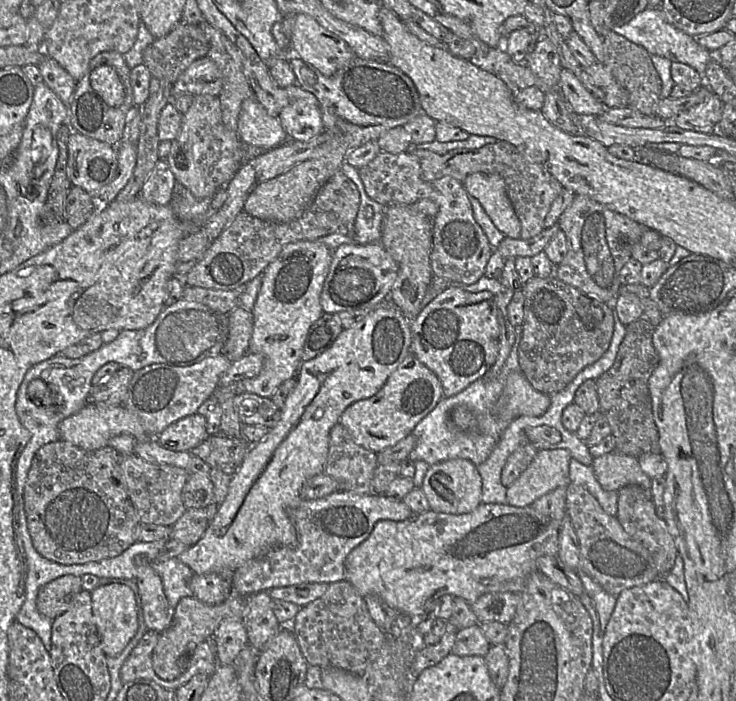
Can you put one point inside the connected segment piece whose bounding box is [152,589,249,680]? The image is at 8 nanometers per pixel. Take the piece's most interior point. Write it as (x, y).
(194, 621)

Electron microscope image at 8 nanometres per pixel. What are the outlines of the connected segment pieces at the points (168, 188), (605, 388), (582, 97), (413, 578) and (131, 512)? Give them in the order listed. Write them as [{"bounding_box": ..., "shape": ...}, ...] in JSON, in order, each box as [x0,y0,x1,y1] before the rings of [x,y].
[{"bounding_box":[139,159,176,205],"shape":[[[160,159],[142,186],[139,197],[149,203],[168,205],[175,182],[176,178],[166,159]]]},{"bounding_box":[595,315,660,458],"shape":[[[644,315],[629,323],[613,365],[595,380],[599,413],[608,420],[615,439],[615,451],[635,458],[646,453],[660,453],[649,391],[649,379],[659,362],[652,342],[654,329],[655,326]]]},{"bounding_box":[558,69,609,115],"shape":[[[562,69],[558,91],[568,108],[577,114],[601,115],[609,109],[569,70]]]},{"bounding_box":[344,503,561,619],"shape":[[[481,503],[475,510],[464,514],[442,513],[430,509],[423,513],[415,514],[403,521],[381,520],[376,523],[369,537],[356,546],[346,557],[344,561],[345,579],[354,586],[362,597],[377,595],[390,607],[410,616],[411,619],[419,619],[429,605],[433,604],[435,600],[444,594],[461,597],[470,604],[479,596],[488,592],[521,592],[528,577],[538,570],[537,559],[544,555],[558,555],[560,526],[561,524],[554,522],[547,515],[538,512],[533,506],[517,507],[507,503]]]},{"bounding_box":[24,440,140,565],"shape":[[[57,440],[35,454],[24,487],[24,510],[36,551],[61,565],[114,558],[137,541],[140,521],[121,473],[122,455],[113,447],[84,450]]]}]

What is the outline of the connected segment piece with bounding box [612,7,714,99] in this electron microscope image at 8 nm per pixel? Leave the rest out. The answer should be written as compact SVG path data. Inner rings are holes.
M647 7L627 24L614 27L612 31L625 37L629 41L642 46L649 52L653 65L657 70L662 82L662 99L670 97L672 88L675 85L670 71L672 62L687 64L704 78L704 73L706 71L708 62L714 59L714 56L698 43L697 38L686 34L670 24L666 20L660 7Z

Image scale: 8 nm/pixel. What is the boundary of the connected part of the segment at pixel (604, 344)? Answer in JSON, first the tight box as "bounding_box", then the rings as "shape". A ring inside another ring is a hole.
{"bounding_box":[518,275,614,395],"shape":[[[553,275],[546,278],[534,276],[523,285],[522,292],[524,294],[524,320],[522,324],[522,337],[518,347],[520,370],[534,389],[550,395],[563,390],[581,370],[596,362],[606,352],[610,345],[614,330],[613,312],[606,303],[582,293],[577,288],[564,283]]]}

